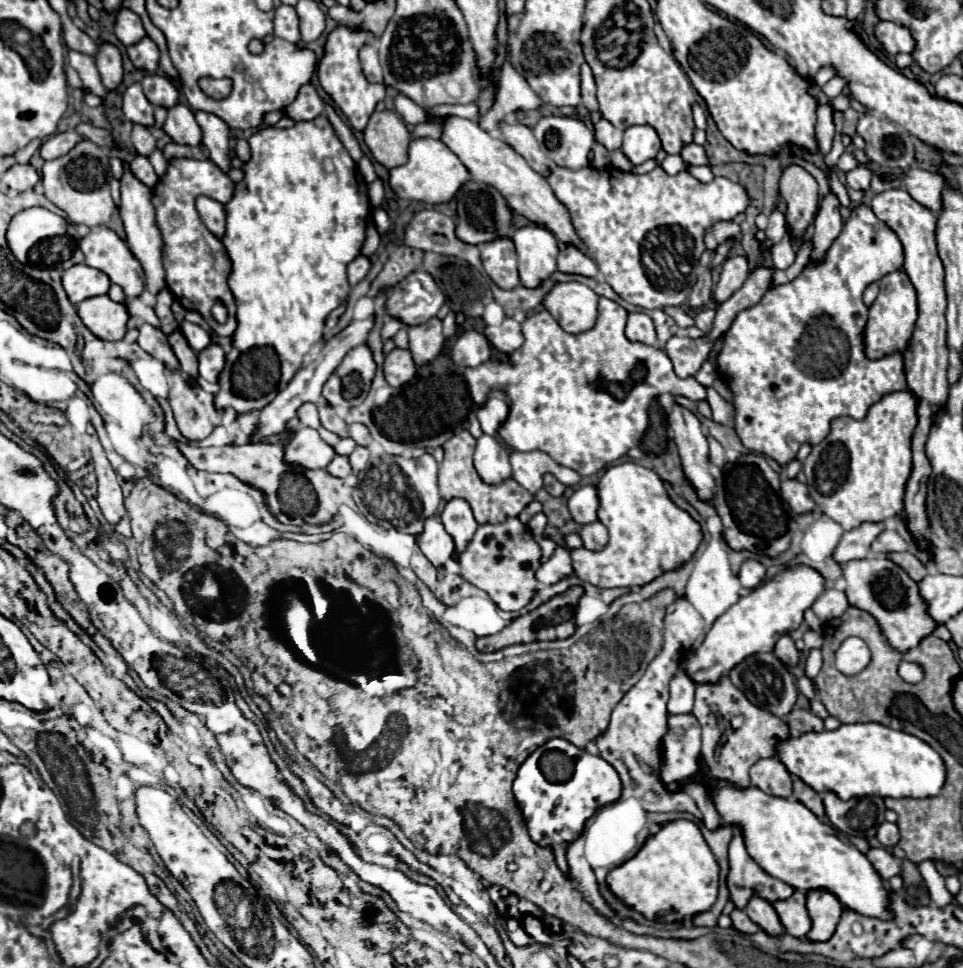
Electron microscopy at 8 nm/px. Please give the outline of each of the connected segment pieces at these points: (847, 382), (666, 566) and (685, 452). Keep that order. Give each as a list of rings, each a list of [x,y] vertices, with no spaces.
[[[860,205],[858,209],[852,209],[850,219],[844,223],[842,233],[828,249],[822,263],[808,263],[792,283],[768,289],[754,307],[736,315],[724,335],[726,341],[718,355],[718,371],[734,395],[734,429],[746,449],[768,455],[784,467],[796,459],[802,443],[820,443],[830,433],[832,419],[840,415],[864,419],[872,399],[876,403],[888,393],[906,389],[902,355],[892,353],[878,361],[870,361],[864,355],[862,343],[862,331],[868,319],[868,307],[862,301],[862,293],[870,283],[902,269],[902,263],[904,251],[896,233],[886,227],[870,207]]]
[[[632,461],[612,465],[598,479],[596,489],[598,489],[598,521],[602,521],[602,525],[608,529],[610,541],[598,553],[588,549],[572,549],[570,553],[572,567],[582,581],[588,581],[596,587],[642,587],[660,573],[676,569],[678,565],[688,561],[698,549],[698,543],[702,541],[700,525],[686,511],[678,509],[670,501],[662,479],[652,469],[646,469]]]
[[[680,405],[672,407],[668,421],[670,429],[674,431],[674,443],[678,445],[682,457],[686,481],[694,487],[700,501],[710,503],[714,499],[714,477],[708,469],[708,443],[702,435],[700,421]]]

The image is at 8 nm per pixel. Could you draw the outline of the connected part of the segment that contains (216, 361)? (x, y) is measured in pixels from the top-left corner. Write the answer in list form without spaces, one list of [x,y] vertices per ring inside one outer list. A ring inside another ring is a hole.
[[[208,345],[206,349],[202,349],[202,353],[198,353],[198,377],[206,379],[208,383],[216,383],[218,375],[224,367],[224,351],[220,345]]]

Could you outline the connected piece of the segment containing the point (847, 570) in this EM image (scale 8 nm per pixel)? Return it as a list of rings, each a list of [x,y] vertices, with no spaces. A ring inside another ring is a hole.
[[[886,557],[850,561],[842,567],[842,573],[848,585],[846,595],[850,605],[874,615],[894,649],[908,651],[910,647],[916,647],[936,627],[936,621],[926,615],[926,603],[920,599],[916,583]],[[882,577],[888,577],[888,583],[884,587],[878,587]]]

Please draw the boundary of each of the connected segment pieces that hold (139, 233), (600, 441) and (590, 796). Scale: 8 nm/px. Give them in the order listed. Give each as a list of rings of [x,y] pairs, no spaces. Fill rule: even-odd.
[[[126,165],[126,173],[120,179],[122,185],[122,203],[120,203],[120,217],[124,223],[126,231],[126,245],[132,251],[132,255],[140,261],[144,275],[146,275],[146,289],[152,295],[158,295],[164,287],[164,265],[162,265],[162,235],[156,225],[156,215],[154,215],[154,205],[152,205],[152,189],[142,185],[132,173],[130,167]]]
[[[600,297],[598,321],[594,329],[572,335],[566,333],[548,311],[528,315],[522,323],[524,345],[510,355],[510,361],[486,361],[464,371],[470,397],[484,405],[490,389],[500,389],[510,399],[510,413],[500,425],[498,435],[516,451],[544,451],[558,465],[574,469],[578,475],[594,475],[604,465],[620,459],[636,447],[648,427],[648,403],[664,393],[684,395],[694,401],[706,399],[706,389],[694,379],[676,377],[668,355],[662,349],[644,343],[632,343],[624,335],[628,313],[618,303]]]
[[[548,739],[542,747],[534,749],[520,765],[512,783],[512,793],[526,821],[530,839],[542,847],[550,847],[556,843],[572,843],[574,839],[578,839],[584,831],[586,819],[592,817],[598,807],[618,801],[620,791],[622,787],[618,773],[610,763],[606,763],[598,755],[586,753],[584,749],[572,747],[572,743],[564,739]],[[552,751],[556,755],[554,763],[548,763],[548,769],[544,771],[540,759],[542,755]]]

